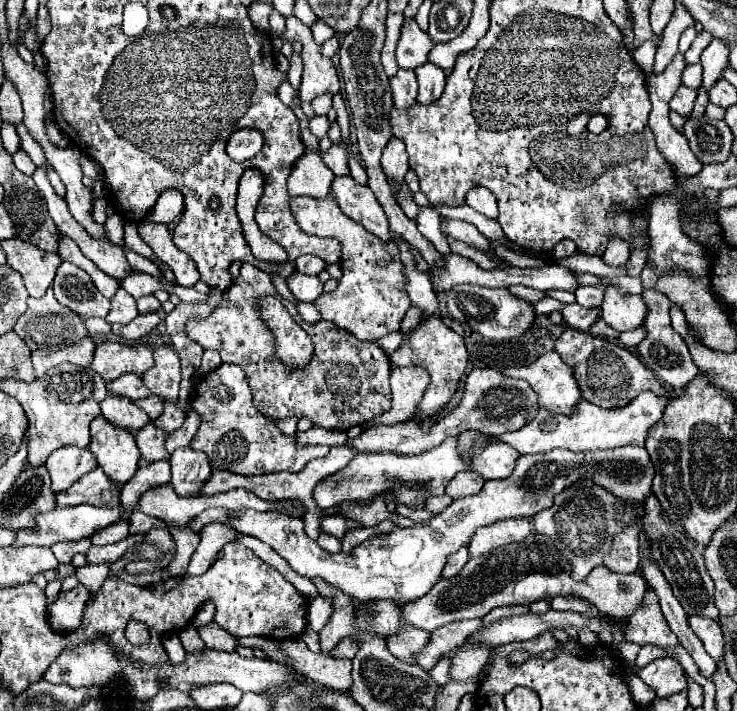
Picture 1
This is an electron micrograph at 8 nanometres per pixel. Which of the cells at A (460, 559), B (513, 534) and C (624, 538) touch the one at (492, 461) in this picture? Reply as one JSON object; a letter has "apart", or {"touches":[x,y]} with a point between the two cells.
{"A":"apart","B":"apart","C":"apart"}

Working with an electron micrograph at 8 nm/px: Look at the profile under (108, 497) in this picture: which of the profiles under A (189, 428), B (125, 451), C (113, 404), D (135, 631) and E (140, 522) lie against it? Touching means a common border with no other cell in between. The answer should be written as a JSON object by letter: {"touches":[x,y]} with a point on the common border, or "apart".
{"A":"apart","B":{"touches":[108,478]},"C":"apart","D":"apart","E":"apart"}

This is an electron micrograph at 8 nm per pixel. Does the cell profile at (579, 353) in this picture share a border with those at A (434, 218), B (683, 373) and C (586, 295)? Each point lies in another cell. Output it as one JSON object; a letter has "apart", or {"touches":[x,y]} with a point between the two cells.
{"A":"apart","B":{"touches":[649,368]},"C":"apart"}

